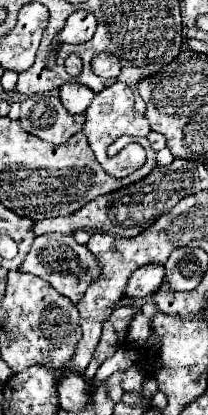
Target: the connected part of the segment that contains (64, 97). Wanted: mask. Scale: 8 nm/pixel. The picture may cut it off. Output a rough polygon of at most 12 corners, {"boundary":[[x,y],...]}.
{"boundary":[[86,85],[60,87],[60,101],[70,115],[84,113],[94,99]]}

